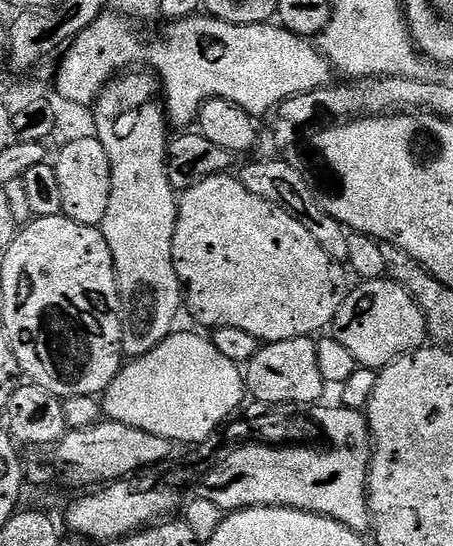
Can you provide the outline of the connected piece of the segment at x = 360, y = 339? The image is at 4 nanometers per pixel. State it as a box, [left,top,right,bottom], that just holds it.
[331,277,426,369]

